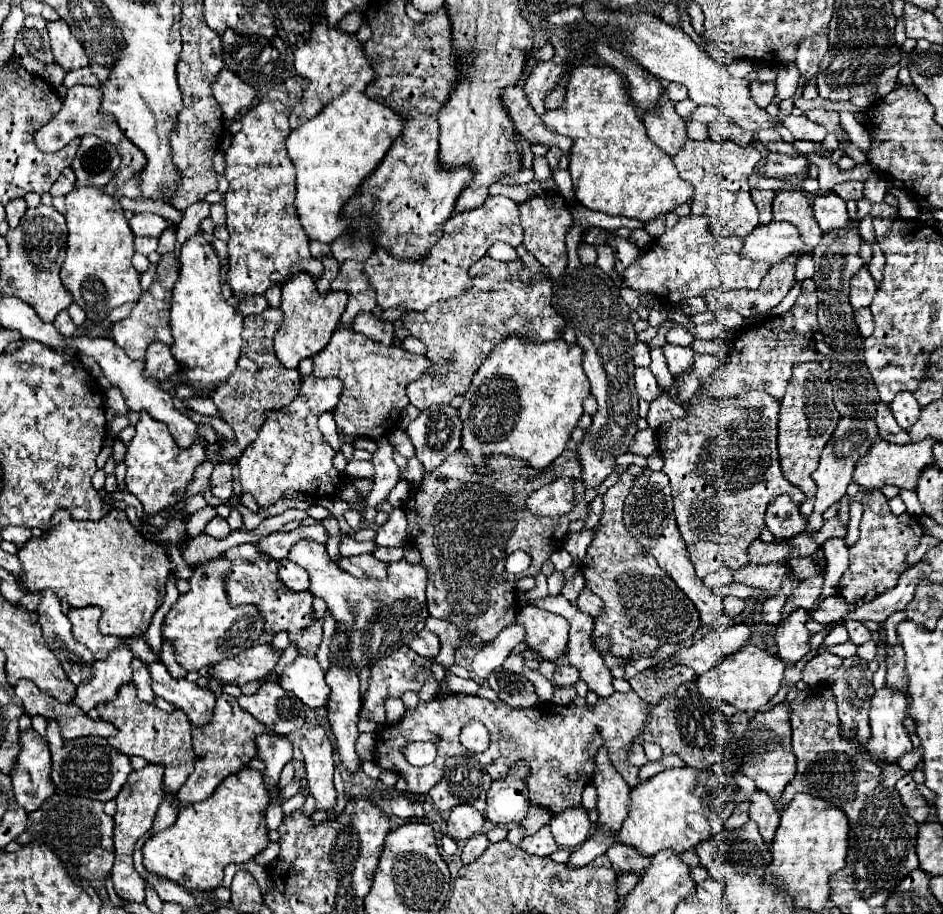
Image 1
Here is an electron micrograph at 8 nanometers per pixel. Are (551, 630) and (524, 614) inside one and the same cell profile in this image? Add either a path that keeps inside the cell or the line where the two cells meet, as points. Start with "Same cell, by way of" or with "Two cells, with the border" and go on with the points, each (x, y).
Same cell, by way of (535, 624)

